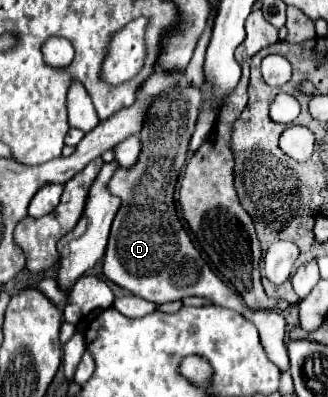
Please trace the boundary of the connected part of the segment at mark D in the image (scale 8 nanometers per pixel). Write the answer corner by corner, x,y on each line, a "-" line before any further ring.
177,84
173,90
153,96
141,128
139,160
129,170
119,166
109,182
109,190
123,202
111,226
111,236
103,258
103,274
117,286
149,302
155,302
157,306
181,300
185,296
203,296
223,308
239,310
249,322
257,326
261,344
269,360
277,364
281,372
285,372
289,370
289,356
285,348
283,314
277,310
247,308
243,298
239,294
233,294
229,286
207,266
177,216
177,178
183,164
187,162
189,140
197,124
201,102
201,88
187,84

